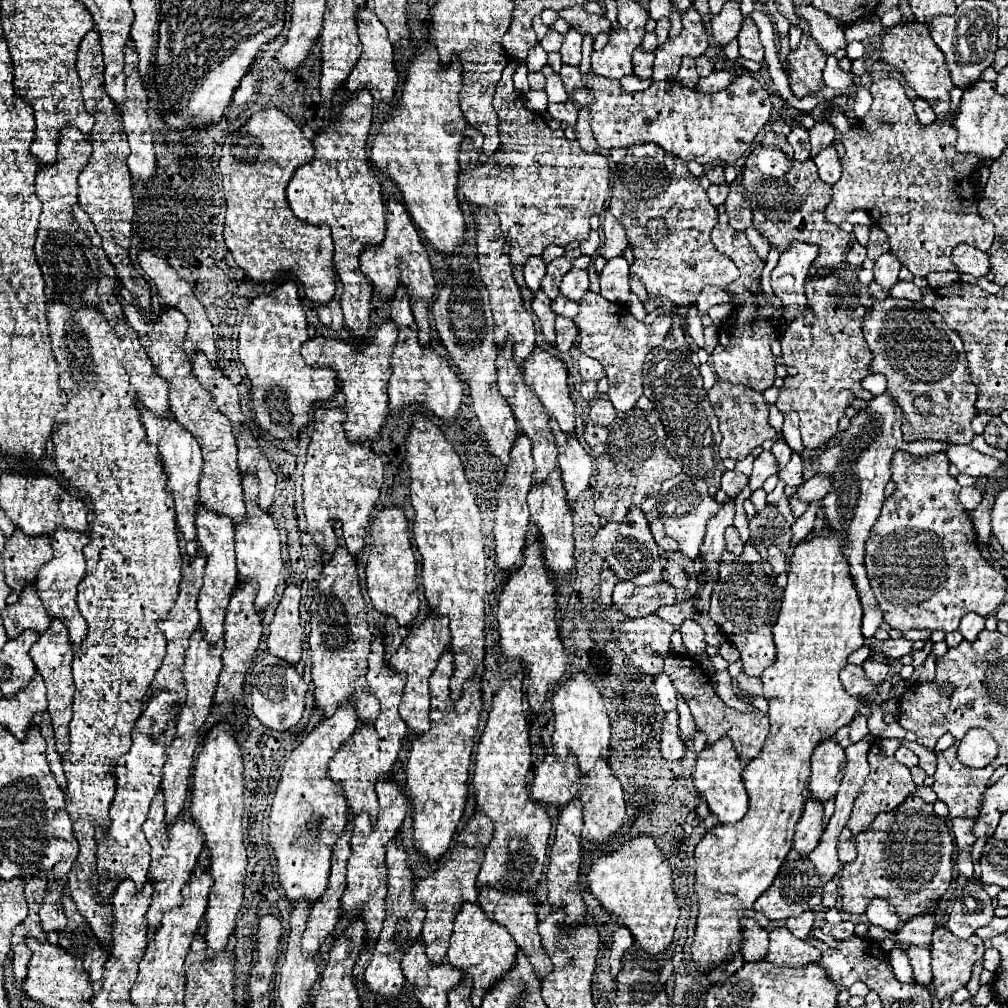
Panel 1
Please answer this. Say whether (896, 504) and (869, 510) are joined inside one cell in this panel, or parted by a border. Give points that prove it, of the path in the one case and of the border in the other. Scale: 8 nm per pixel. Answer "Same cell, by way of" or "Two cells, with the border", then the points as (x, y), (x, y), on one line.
Two cells, with the border (873, 590), (871, 589), (864, 564), (865, 549), (870, 532), (872, 532), (875, 521), (879, 518), (881, 507), (886, 498)

